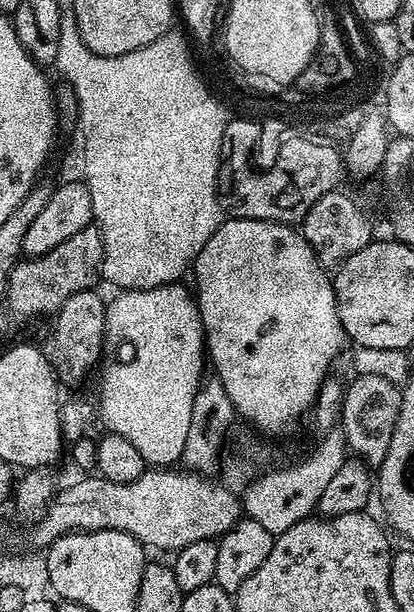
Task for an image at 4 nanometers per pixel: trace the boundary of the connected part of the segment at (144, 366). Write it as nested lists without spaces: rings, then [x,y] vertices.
[[[168,283],[157,285],[152,289],[124,289],[116,292],[116,297],[109,301],[106,306],[106,336],[116,337],[119,341],[128,341],[135,348],[135,354],[128,361],[115,361],[103,373],[103,405],[101,401],[101,421],[107,424],[106,428],[110,432],[121,435],[121,439],[129,439],[137,451],[141,451],[141,459],[147,461],[151,467],[171,467],[183,456],[185,439],[189,439],[189,419],[193,419],[193,399],[197,395],[199,385],[205,380],[203,365],[205,369],[205,334],[203,331],[203,321],[199,317],[199,306],[196,300],[183,283]]]

